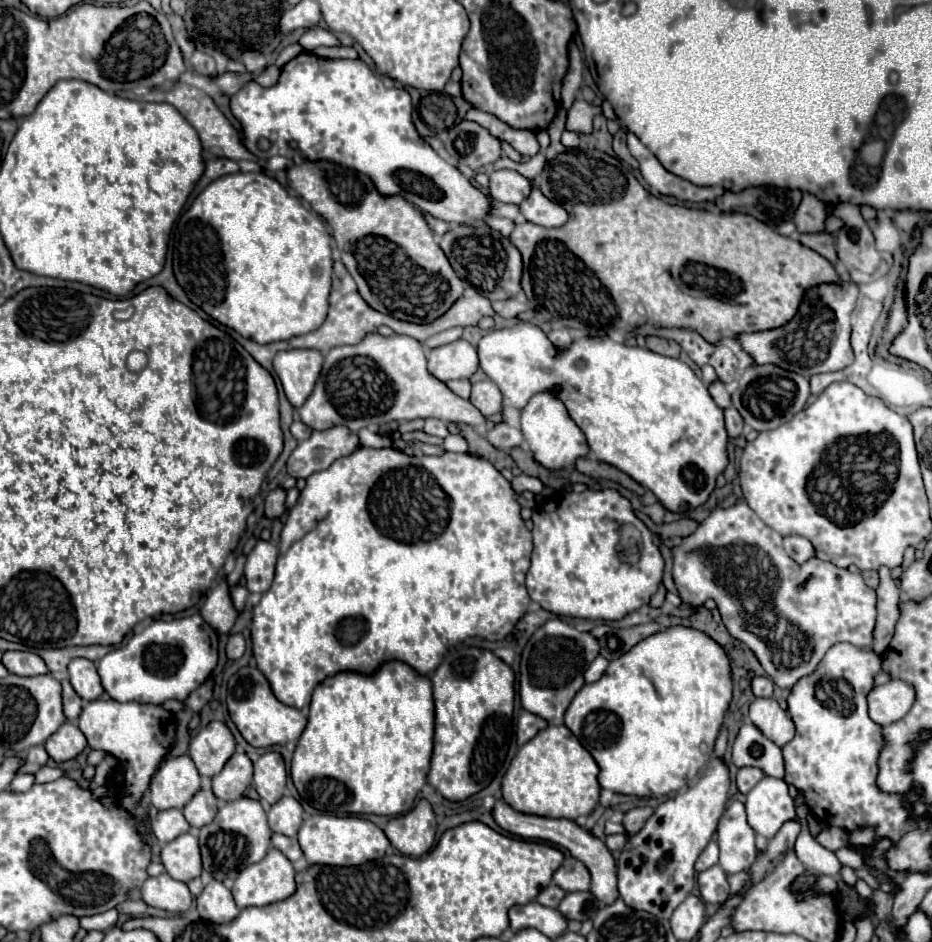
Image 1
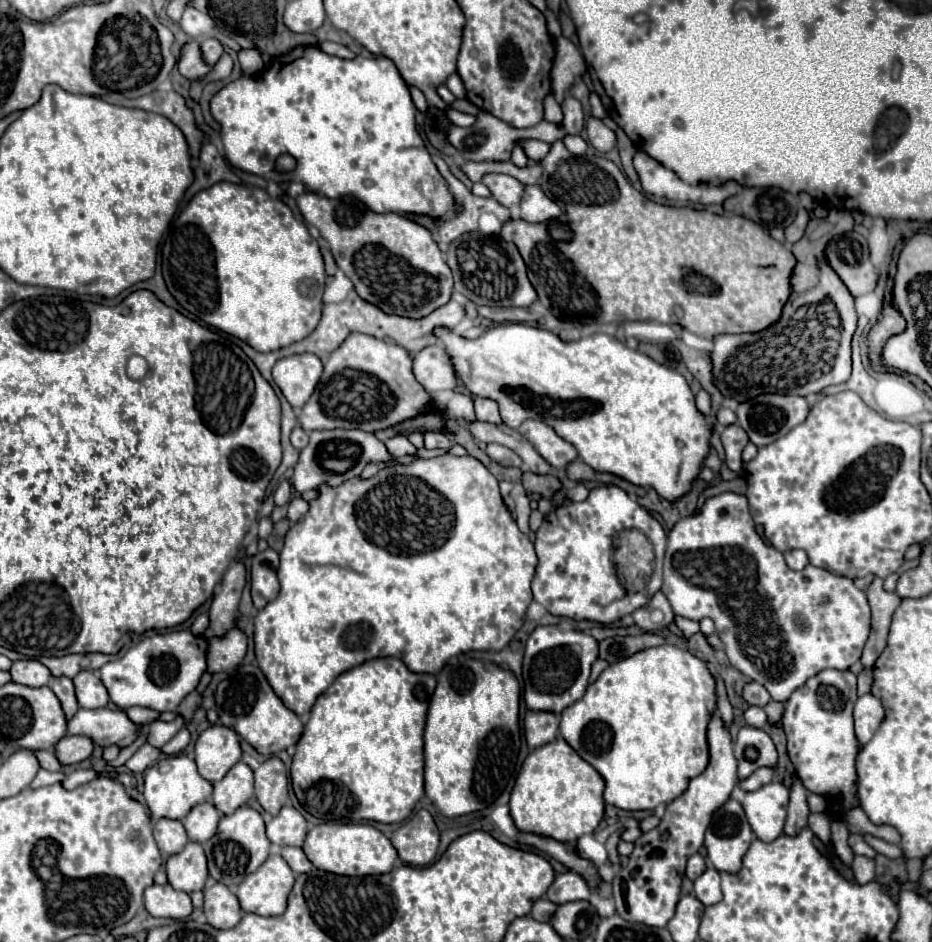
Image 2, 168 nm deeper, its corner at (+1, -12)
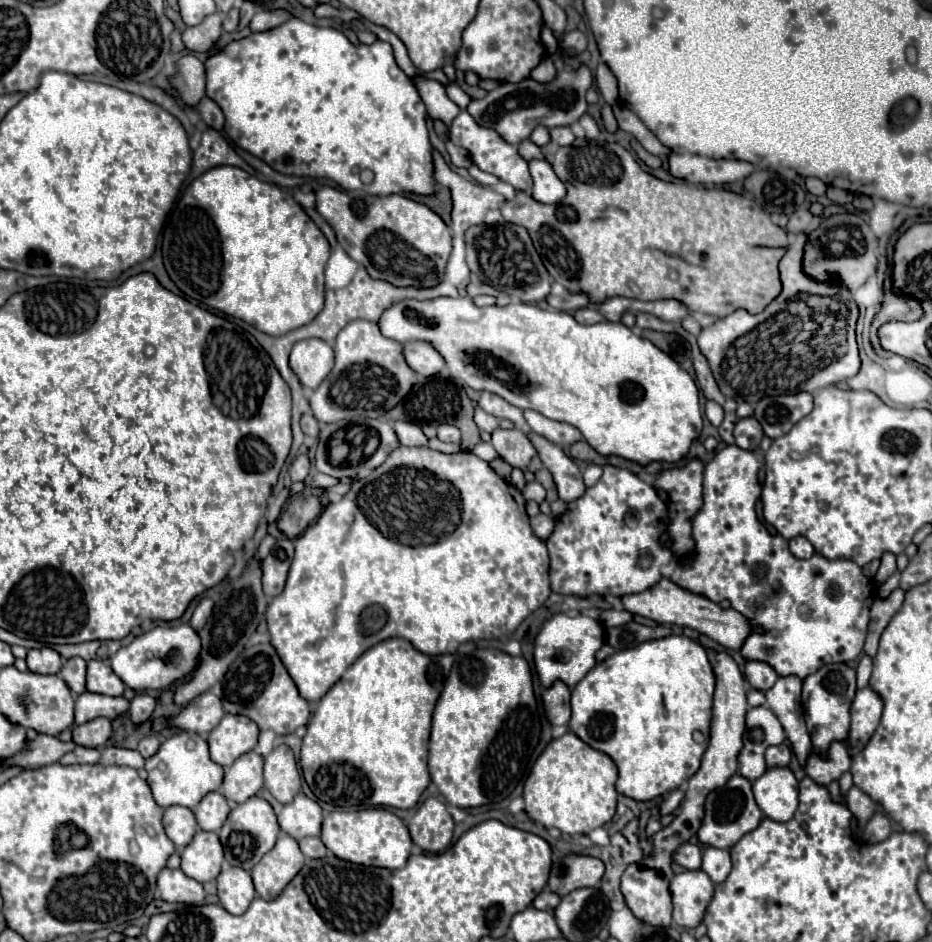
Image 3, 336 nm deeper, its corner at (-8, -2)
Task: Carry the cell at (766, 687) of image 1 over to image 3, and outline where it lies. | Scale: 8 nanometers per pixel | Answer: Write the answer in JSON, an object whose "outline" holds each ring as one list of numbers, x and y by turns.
{"outline":[[746,660,744,676,752,688,762,690,762,692,772,688,772,684,778,680,778,674,774,672,774,668,768,666,766,662,760,662,760,660]]}

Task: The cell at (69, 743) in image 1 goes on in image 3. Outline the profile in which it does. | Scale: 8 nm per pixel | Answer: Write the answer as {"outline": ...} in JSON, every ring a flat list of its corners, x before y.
{"outline":[[96,718,86,724,74,726,74,742,80,746,104,746,112,734,112,722,108,718]]}

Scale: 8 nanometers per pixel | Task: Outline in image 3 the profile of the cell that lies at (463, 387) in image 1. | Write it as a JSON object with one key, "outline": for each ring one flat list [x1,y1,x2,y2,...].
{"outline":[[476,406,476,416,474,416,474,422,478,424,480,430,486,430,486,432,494,432,498,428,498,420,494,416,490,416,488,412,484,412,480,406]]}

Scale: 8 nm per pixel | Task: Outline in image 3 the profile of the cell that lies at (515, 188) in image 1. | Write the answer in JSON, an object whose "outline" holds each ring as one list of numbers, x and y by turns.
{"outline":[[462,110,454,122,450,124,450,140,456,144,456,146,462,146,470,152,470,158,472,162,484,170,484,172,490,172,494,176,498,176,500,180,512,184,516,190,522,190,522,192,530,192,532,190,532,176,528,172,528,162,518,154,518,146,506,142,496,130,492,128,486,128,486,126,480,126,470,114,468,110]]}

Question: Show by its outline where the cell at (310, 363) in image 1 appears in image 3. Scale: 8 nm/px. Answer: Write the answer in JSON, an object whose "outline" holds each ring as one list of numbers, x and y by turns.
{"outline":[[308,338,298,342,290,354,290,366,300,378,302,386,318,388,334,366,332,346,320,338]]}

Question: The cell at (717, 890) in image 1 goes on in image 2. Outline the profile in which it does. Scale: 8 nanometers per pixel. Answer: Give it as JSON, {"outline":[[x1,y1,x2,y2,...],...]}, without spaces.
{"outline":[[709,866,697,880,695,880,695,896,703,906,713,906,723,900,721,884,719,884,719,872]]}

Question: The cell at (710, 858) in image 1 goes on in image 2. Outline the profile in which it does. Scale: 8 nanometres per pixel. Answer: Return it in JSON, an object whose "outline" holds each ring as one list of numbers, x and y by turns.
{"outline":[[695,854,695,856,691,856,689,862,687,862,685,876,687,876,689,880,695,880,695,878,699,878,705,870,707,870,707,858,701,856,701,854]]}

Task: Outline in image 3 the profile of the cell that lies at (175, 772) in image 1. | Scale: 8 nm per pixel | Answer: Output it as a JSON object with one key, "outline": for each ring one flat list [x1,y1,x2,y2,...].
{"outline":[[178,732,164,738,158,752,146,760,146,770,154,800,162,808,174,804,194,808,208,792,220,790,224,778,224,768,210,760,208,742,196,732]]}

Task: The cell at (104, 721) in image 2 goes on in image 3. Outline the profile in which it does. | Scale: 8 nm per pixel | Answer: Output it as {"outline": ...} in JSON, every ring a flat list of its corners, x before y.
{"outline":[[82,692,76,698,76,724,84,724,90,722,98,716,106,716,106,718,116,718,120,714,124,714,128,710,128,700,126,698,112,698,112,696,104,696,104,694,94,694,94,692]]}

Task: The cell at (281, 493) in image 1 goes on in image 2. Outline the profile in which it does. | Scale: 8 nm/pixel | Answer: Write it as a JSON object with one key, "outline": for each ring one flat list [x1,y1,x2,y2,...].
{"outline":[[281,482,277,492,275,492,275,506,285,506,291,498,291,486,289,482]]}

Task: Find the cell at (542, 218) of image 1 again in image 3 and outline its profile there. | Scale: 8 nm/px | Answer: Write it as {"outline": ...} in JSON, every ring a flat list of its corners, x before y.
{"outline":[[530,160,530,174,534,178,532,196,542,204,560,202,566,196,564,182,556,176,552,166,546,160]]}

